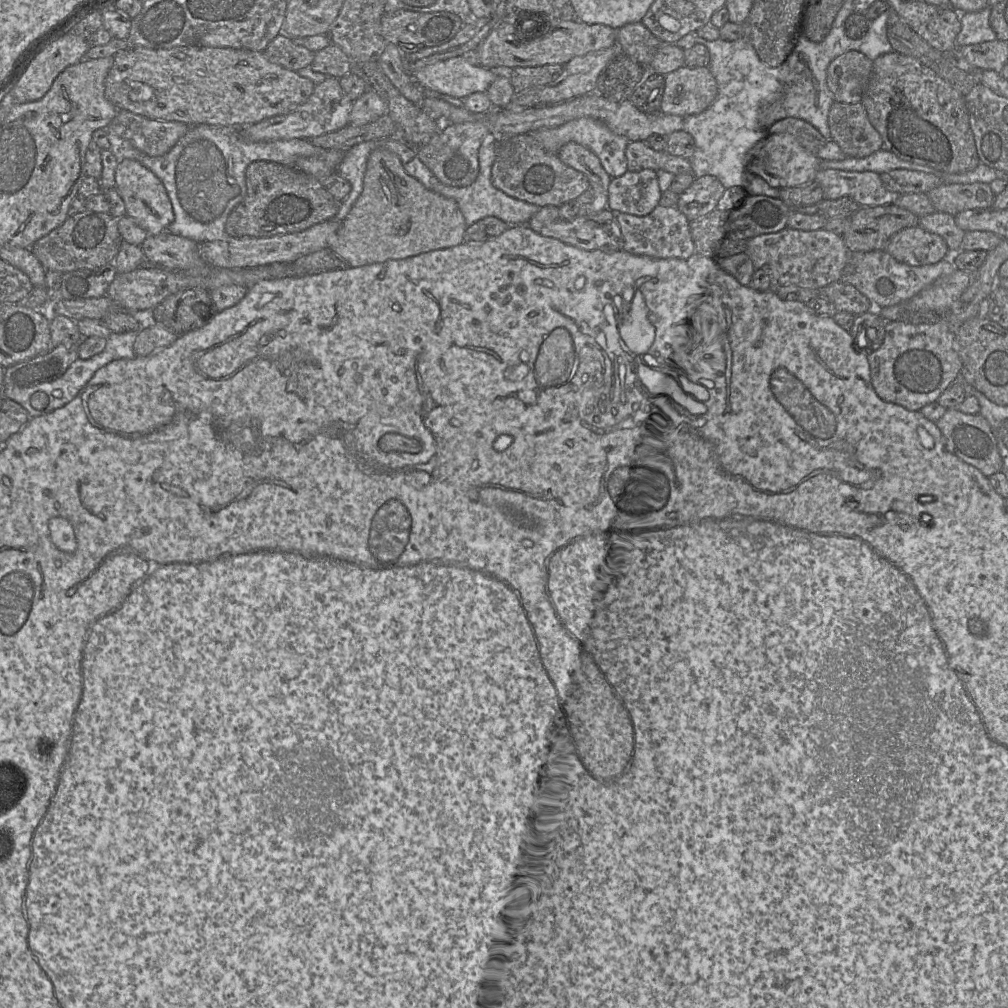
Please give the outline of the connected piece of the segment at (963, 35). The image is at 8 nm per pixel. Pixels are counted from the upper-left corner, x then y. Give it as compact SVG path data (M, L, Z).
M991 6L976 12L960 14L961 30L956 37L958 48L996 40L996 34L989 23Z

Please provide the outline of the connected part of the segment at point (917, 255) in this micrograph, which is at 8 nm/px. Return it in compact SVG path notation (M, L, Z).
M918 225L903 229L891 237L885 251L910 266L935 264L950 255L947 243L941 236Z

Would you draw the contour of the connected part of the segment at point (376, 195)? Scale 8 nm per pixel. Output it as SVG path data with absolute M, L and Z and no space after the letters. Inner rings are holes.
M376 148L368 157L363 190L340 227L329 237L328 248L341 257L346 265L359 267L459 245L463 242L466 228L465 218L456 200L428 189L404 170L404 163L396 154Z

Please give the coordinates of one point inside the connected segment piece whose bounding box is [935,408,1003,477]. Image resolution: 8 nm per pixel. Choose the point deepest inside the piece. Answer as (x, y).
(967, 436)

